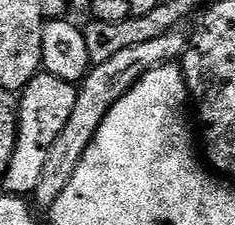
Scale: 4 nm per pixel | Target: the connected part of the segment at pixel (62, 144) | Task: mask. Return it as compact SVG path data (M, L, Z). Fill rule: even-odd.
M176 29L161 36L157 41L144 41L141 45L132 45L130 49L124 49L122 53L109 57L109 61L101 61L92 66L82 83L78 84L77 105L73 105L69 122L65 125L65 129L61 129L61 137L53 141L49 149L49 157L45 157L45 169L41 172L41 181L33 196L36 208L51 208L57 197L65 193L65 185L73 181L73 173L77 173L77 165L81 165L81 157L85 157L85 149L89 149L109 109L113 109L113 105L117 105L117 101L121 101L121 97L125 97L125 93L129 93L129 89L133 89L133 85L137 85L137 81L145 77L145 73L149 73L155 67L163 66L168 61L178 60L186 51L188 42L188 32Z

